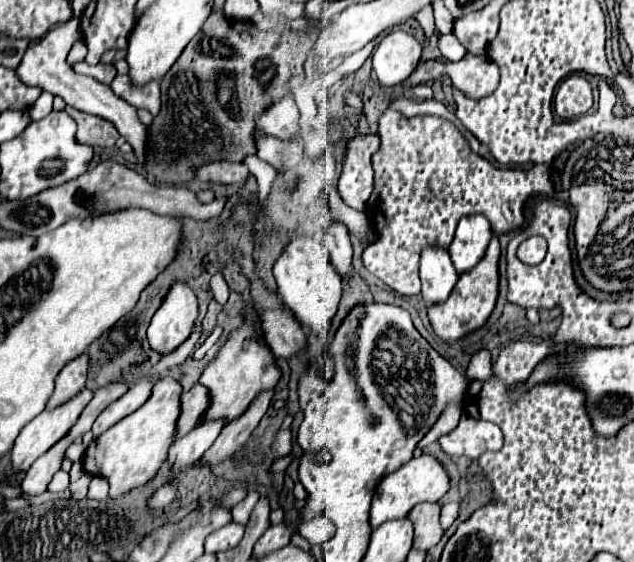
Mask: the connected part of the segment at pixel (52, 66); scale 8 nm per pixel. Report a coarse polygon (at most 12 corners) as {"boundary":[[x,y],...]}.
{"boundary":[[80,21],[26,49],[16,75],[82,113],[104,117],[140,157],[136,107],[66,59]]}

